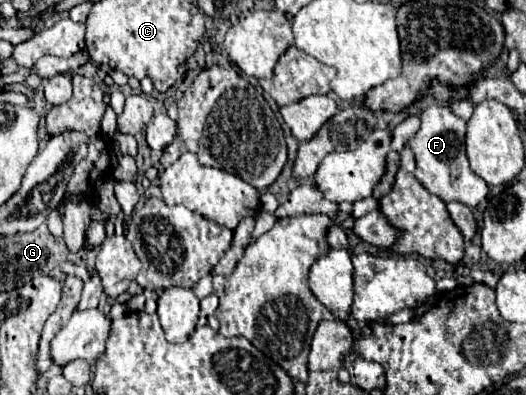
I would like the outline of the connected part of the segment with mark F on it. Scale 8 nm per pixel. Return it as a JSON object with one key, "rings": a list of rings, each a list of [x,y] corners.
{"rings":[[[435,104],[421,112],[421,128],[409,140],[409,146],[417,160],[415,176],[431,194],[439,196],[443,202],[455,200],[475,208],[481,200],[487,198],[489,186],[469,168],[465,154],[465,130],[467,124],[459,116],[455,116],[449,106]]]}

